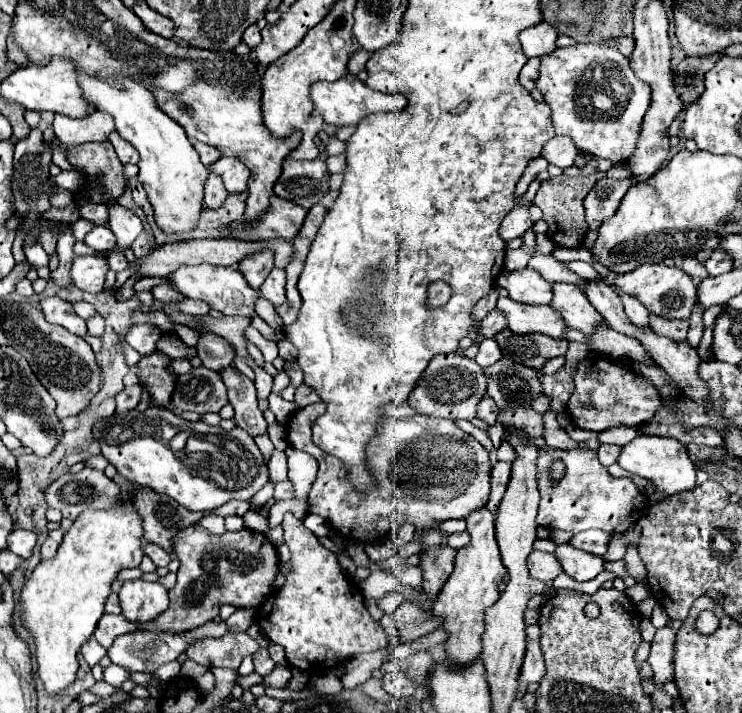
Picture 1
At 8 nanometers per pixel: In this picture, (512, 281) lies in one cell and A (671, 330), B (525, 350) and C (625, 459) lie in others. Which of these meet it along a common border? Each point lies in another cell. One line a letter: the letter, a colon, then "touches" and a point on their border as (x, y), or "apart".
A: apart
B: apart
C: apart

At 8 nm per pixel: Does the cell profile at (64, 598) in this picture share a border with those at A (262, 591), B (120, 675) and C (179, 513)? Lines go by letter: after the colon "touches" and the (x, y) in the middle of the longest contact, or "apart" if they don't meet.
A: touches (97, 624)
B: apart
C: touches (137, 511)

